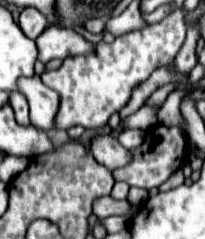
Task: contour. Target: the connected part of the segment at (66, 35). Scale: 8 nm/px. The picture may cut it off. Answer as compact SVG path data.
M50 25L42 31L42 35L38 35L36 47L38 47L38 59L42 63L48 63L50 59L66 59L70 55L90 53L94 49L94 43L84 39L74 29Z

